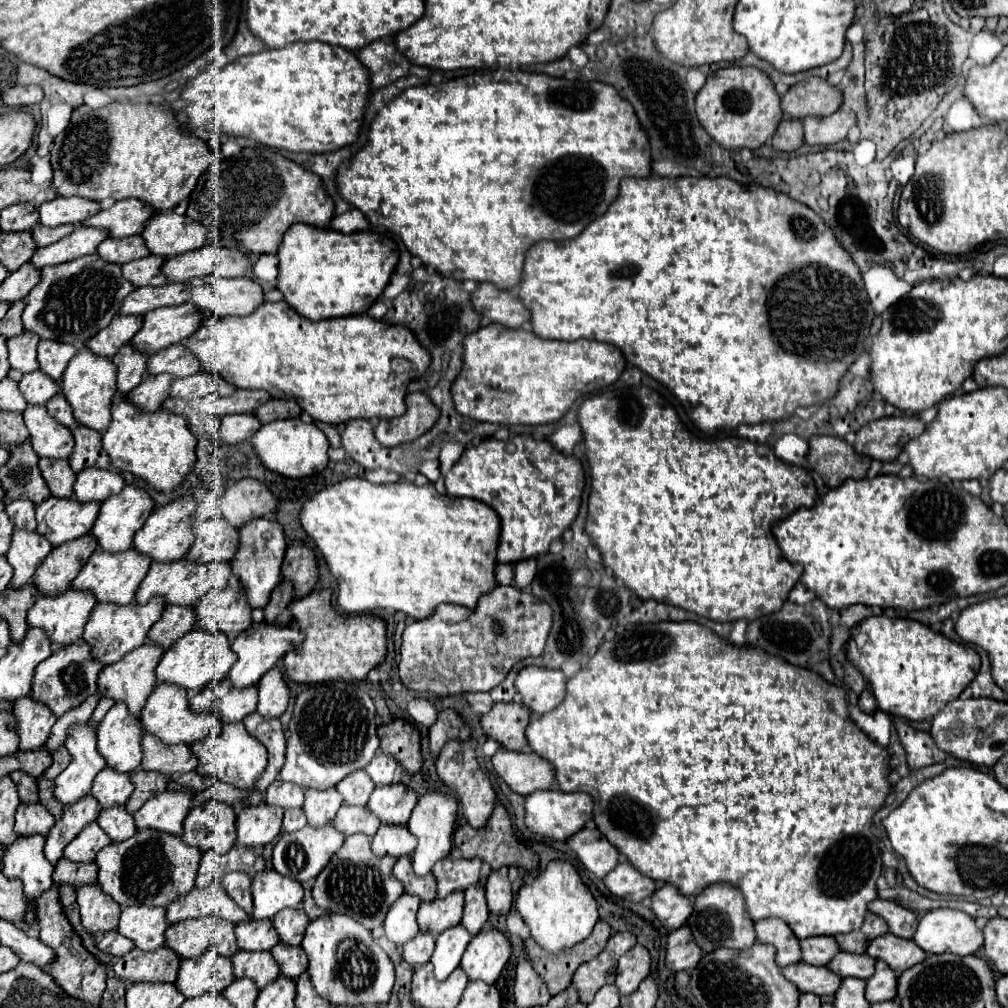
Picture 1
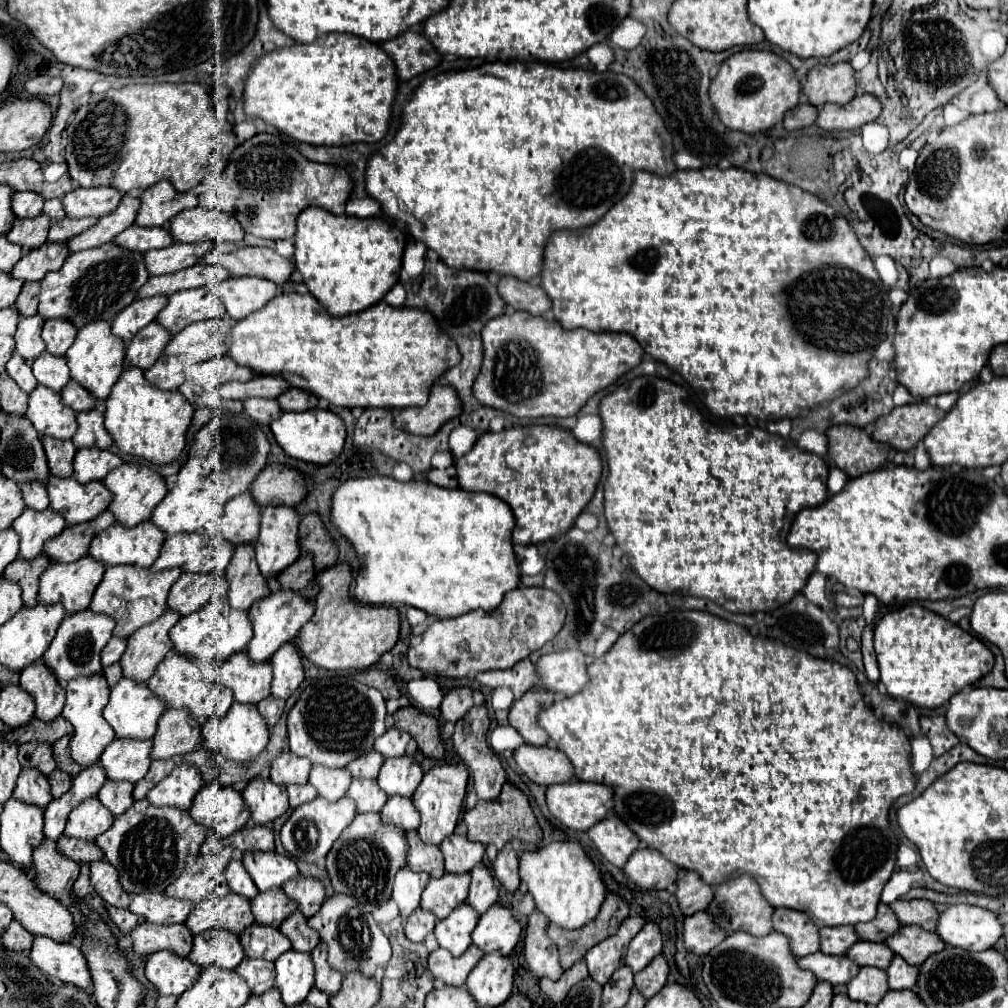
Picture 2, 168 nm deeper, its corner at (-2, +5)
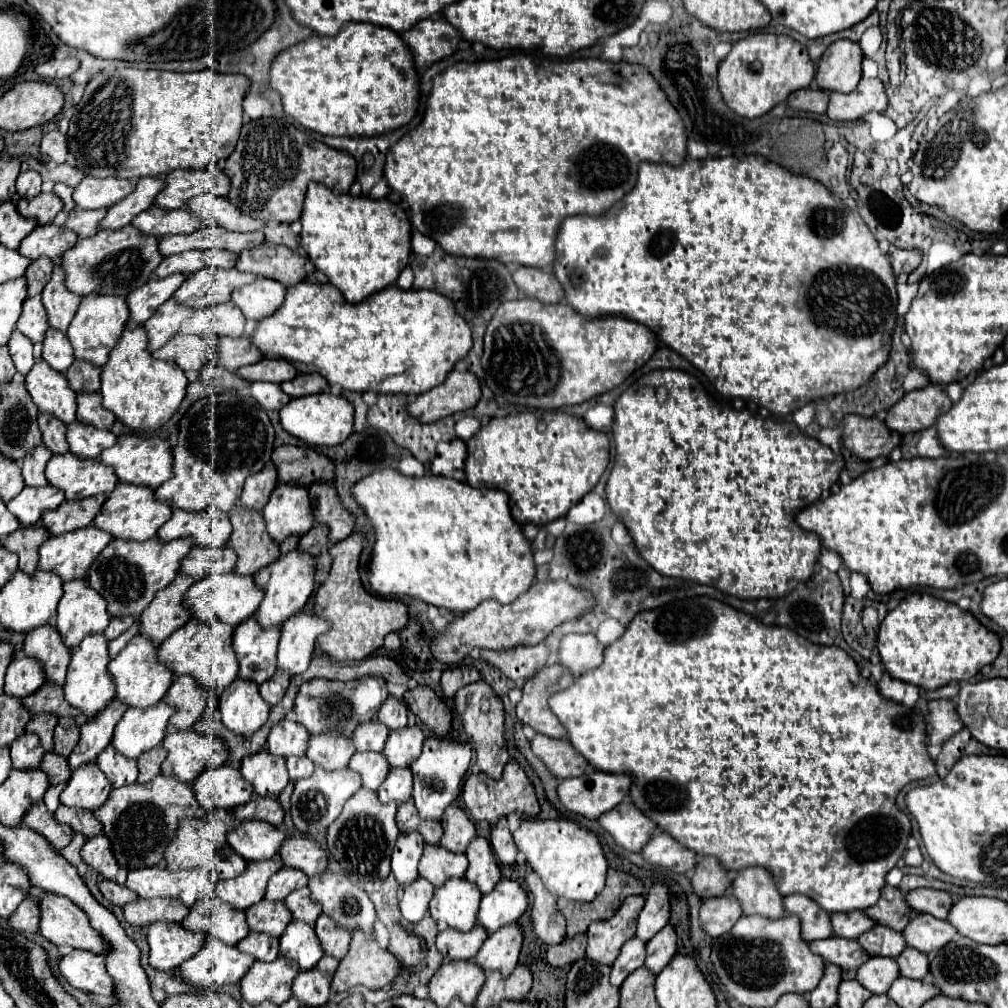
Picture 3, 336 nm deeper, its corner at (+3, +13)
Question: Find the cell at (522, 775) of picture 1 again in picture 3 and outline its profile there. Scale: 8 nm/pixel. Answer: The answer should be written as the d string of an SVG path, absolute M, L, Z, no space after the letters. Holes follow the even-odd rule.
M538 733L532 739L532 751L546 763L546 767L558 779L580 777L590 765L578 751L574 751L568 739L554 739Z

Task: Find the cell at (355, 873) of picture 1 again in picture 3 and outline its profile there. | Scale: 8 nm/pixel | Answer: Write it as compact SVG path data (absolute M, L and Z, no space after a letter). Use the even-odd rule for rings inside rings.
M362 787L346 801L342 815L328 827L328 851L342 865L342 871L346 871L350 879L354 879L358 885L388 877L390 855L394 849L394 841L400 833L394 815L396 803L380 803L376 791Z

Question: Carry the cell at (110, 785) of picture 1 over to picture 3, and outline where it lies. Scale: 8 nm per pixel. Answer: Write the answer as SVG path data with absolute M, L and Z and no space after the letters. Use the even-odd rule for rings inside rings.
M160 699L152 707L138 709L130 707L126 709L124 717L114 729L112 745L116 751L130 759L138 759L140 753L156 747L162 743L168 727L168 719L176 709L166 703L166 699Z

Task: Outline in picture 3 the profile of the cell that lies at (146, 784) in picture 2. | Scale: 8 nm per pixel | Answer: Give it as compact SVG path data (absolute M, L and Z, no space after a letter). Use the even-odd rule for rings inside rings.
M162 745L142 753L138 757L138 771L140 771L138 783L148 783L150 779L154 779L160 773L160 765L164 759L166 759L166 749Z

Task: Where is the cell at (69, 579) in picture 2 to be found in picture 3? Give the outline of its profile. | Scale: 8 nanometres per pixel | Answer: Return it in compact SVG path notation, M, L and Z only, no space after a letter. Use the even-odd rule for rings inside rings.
M94 525L62 535L50 535L40 545L38 569L58 573L62 581L84 579L90 563L110 541L112 535Z

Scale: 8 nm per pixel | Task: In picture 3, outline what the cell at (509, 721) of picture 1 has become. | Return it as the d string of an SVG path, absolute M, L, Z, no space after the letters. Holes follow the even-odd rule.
M560 663L548 665L546 669L538 671L522 687L522 699L516 705L518 719L524 725L534 727L542 735L566 739L568 733L558 721L558 717L550 711L548 699L554 693L568 689L572 683L574 683L574 675Z

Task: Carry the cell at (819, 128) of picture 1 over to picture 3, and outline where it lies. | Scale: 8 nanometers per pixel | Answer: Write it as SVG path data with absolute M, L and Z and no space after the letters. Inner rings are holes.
M862 79L852 93L830 93L826 115L832 121L856 121L866 113L884 113L888 107L886 91L880 79Z

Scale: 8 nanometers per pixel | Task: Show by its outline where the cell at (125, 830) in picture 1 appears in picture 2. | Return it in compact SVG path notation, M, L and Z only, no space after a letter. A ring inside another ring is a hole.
M105 783L99 791L99 801L113 813L113 817L123 815L133 805L133 783Z

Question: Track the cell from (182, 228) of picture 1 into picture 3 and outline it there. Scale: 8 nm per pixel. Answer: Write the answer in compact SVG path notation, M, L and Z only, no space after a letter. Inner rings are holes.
M204 193L188 203L188 209L204 221L204 227L218 225L228 231L258 231L266 225L262 219L250 219L240 213L226 197Z

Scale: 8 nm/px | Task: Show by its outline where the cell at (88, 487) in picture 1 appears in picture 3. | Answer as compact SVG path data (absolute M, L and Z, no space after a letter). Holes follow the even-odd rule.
M72 421L66 431L66 439L70 443L70 451L80 457L98 457L102 449L112 447L116 443L116 435L106 429L96 429L90 423Z

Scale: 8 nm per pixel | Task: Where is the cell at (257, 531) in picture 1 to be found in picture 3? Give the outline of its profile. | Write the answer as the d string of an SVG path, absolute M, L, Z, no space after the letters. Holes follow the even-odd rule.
M278 483L262 513L266 519L268 533L276 543L282 543L288 535L294 533L304 535L314 525L308 487Z

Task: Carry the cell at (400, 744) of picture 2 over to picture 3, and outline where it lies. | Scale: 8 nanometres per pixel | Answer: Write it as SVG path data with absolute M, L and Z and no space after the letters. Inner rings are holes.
M390 695L386 699L386 703L382 703L376 719L380 723L386 723L388 729L398 729L398 727L406 727L408 723L408 707L402 699Z

